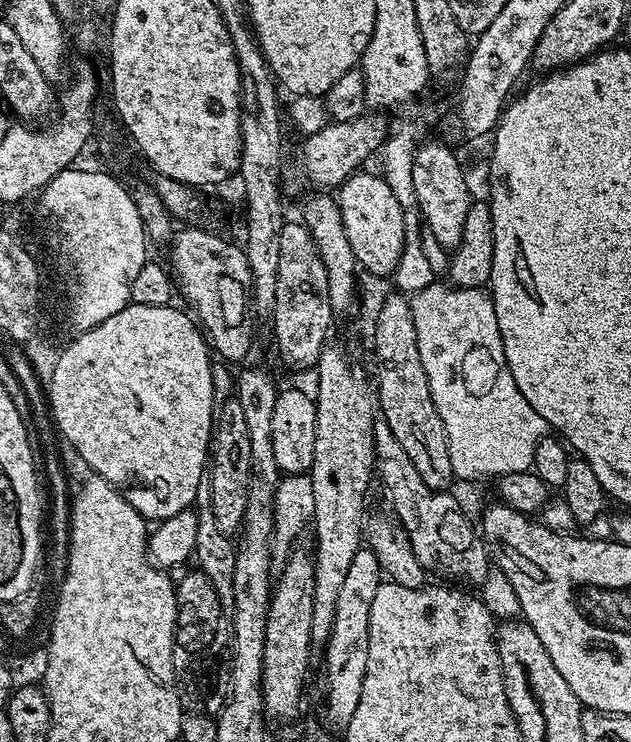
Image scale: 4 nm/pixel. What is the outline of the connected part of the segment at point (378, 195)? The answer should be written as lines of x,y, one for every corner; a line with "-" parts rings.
357,170
340,185
335,202
340,207
342,226
346,226
346,238
350,238
350,250
354,250
354,258
361,269
364,268
372,276
391,277
399,266
399,258
403,252
403,208
398,204
394,191
387,185
383,175

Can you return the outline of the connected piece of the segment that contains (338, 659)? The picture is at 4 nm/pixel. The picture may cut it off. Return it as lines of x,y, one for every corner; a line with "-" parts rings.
362,546
354,554
354,563
346,573
346,583
338,594
338,610
334,626
324,652
324,688
328,691
328,716
340,726
347,725
358,706
362,690
362,678
366,678
366,658
368,657
368,631
370,630
370,606
374,594
378,594
382,583
382,573
378,558
367,546

